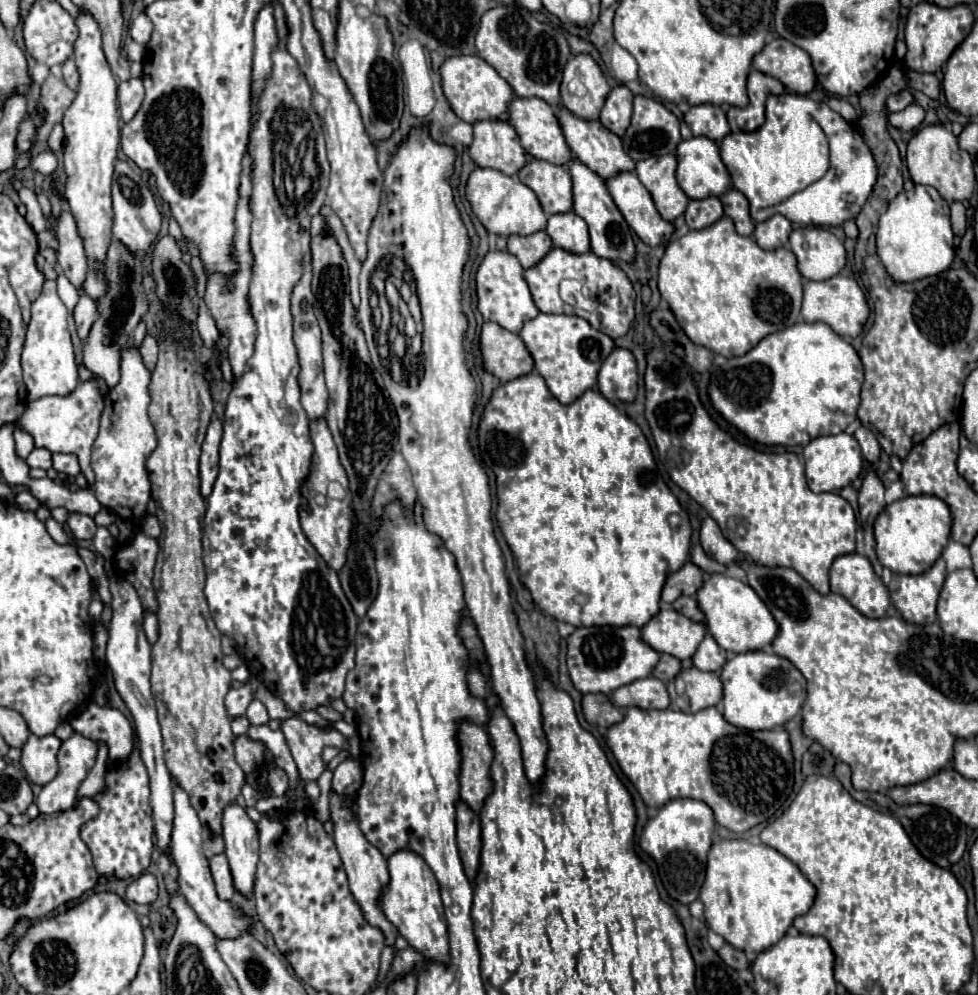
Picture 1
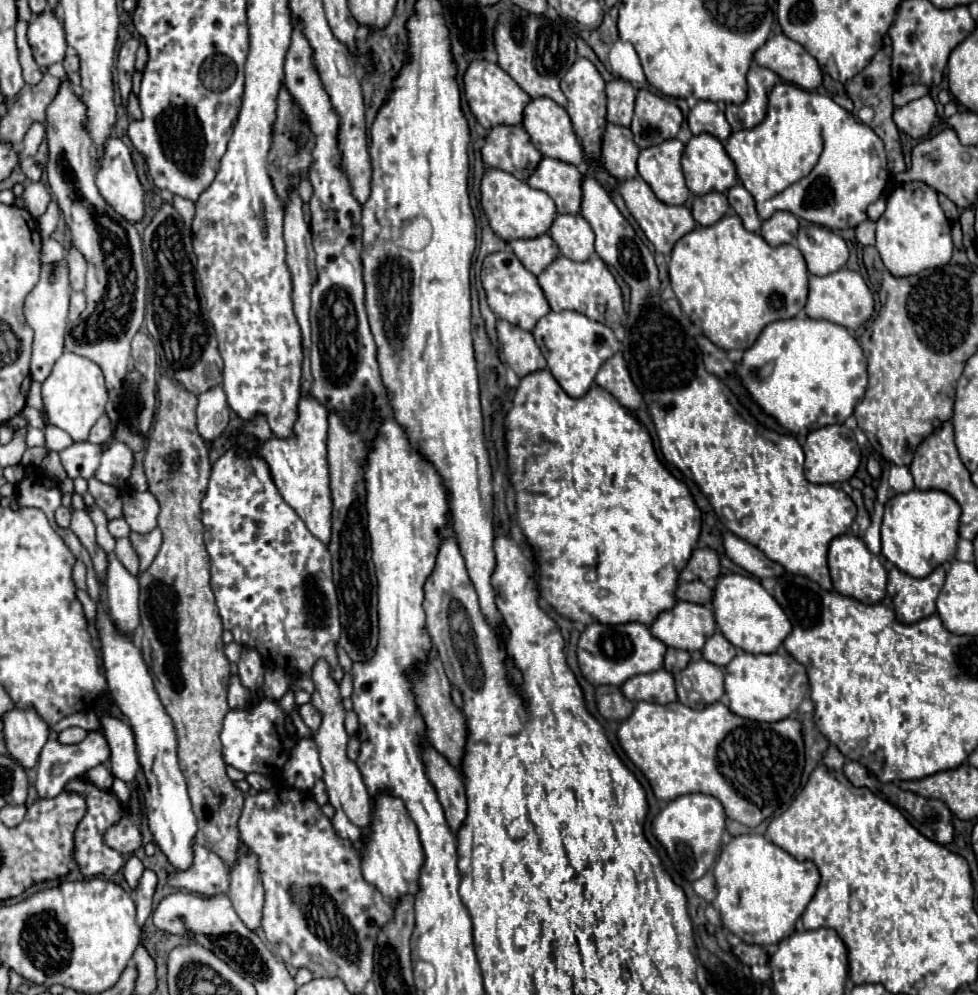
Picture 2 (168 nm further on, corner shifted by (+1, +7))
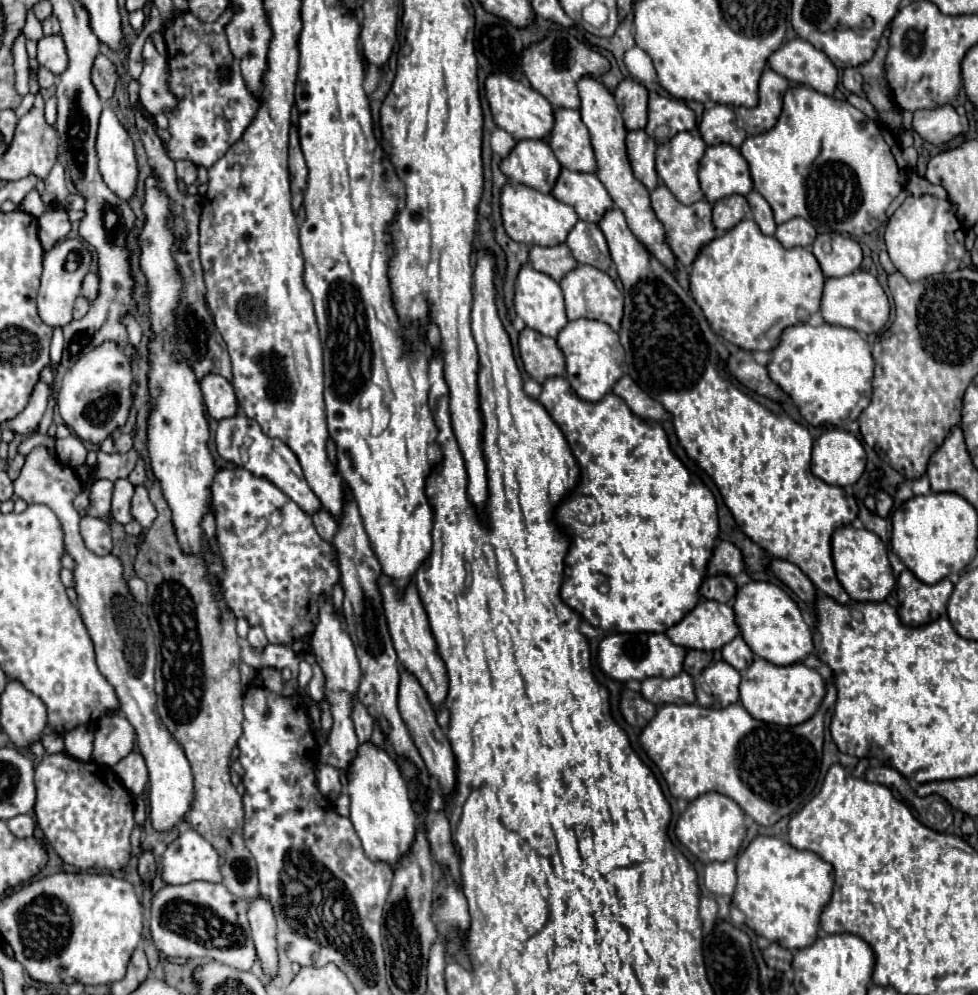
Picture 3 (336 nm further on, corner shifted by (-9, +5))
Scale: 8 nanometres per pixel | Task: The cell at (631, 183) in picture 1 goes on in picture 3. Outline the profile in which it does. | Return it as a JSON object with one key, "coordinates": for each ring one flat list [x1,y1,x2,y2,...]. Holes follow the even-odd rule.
{"coordinates":[[658,185,652,193,650,193,650,199,652,199,652,209,656,211,658,219,664,223,666,227,666,233,668,233,668,245,672,247,674,255,678,257,678,261,688,269,696,255,700,253,700,249,704,245,708,245,714,237,716,237,716,229,714,229,714,223,712,223,712,203,708,201,696,201,692,205,682,205,668,189,666,185]]}

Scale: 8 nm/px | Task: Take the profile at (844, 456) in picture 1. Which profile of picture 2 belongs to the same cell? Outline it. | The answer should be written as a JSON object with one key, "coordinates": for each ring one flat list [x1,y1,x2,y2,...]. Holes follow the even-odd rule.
{"coordinates":[[828,425,812,431,804,443,804,455,804,471,810,483,844,483,856,473,860,465,860,447,854,433,846,425]]}

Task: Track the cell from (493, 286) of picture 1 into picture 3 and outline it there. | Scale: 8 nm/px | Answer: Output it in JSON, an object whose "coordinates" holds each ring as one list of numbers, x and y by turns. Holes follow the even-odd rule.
{"coordinates":[[524,265,520,269,520,273,518,273,514,305,516,305,518,317,522,317,524,323,530,329,534,329,534,331,538,331,542,335,548,335,548,337,556,337,566,327,566,323,568,323,566,311,564,311,564,297,562,297,560,285,552,277,536,271,532,265]]}

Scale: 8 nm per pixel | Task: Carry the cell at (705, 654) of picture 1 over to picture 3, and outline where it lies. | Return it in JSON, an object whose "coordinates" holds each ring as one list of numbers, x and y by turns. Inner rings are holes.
{"coordinates":[[742,635,734,637,734,641,730,641,728,645,722,647,722,657,726,663,730,663,734,669,744,671,750,667,750,663,754,661,754,653,752,649,746,645,746,641,742,639]]}

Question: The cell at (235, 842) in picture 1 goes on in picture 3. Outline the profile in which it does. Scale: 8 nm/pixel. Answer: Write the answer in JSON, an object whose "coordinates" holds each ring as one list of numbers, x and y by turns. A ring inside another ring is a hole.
{"coordinates":[[262,897,254,901,248,909,248,921,252,927,252,939,256,947,256,957,262,963,266,979,276,979,278,975,278,947,276,947,276,921,270,903]]}

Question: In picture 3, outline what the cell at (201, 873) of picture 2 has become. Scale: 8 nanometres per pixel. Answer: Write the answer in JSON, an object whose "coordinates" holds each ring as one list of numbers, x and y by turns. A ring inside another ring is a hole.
{"coordinates":[[182,829,162,855,160,877,168,885,182,885,196,879,220,883,218,853,194,829]]}

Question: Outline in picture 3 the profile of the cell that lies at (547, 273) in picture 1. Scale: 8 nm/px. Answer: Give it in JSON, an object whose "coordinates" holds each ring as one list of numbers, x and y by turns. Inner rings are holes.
{"coordinates":[[578,265,574,271,570,271,560,281,560,287,564,291,566,313,568,313,570,321,574,321,574,319,596,319,596,321,608,323,614,331,620,329,624,297,618,291,618,287,614,285,614,281,604,271,600,271,596,267,590,267,590,265]]}

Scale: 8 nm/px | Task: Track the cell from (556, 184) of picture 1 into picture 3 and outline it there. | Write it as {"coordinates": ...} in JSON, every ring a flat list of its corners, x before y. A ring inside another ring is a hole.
{"coordinates":[[562,169,552,195,558,201,574,207,578,217,588,223,598,223,606,211,614,207,608,191,594,173,576,173]]}

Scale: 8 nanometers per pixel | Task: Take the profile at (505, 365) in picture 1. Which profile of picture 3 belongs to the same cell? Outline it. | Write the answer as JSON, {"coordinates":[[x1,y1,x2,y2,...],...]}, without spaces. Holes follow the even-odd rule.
{"coordinates":[[524,329,520,333,520,355,526,373,538,383,544,383,550,377,562,377,566,373,564,353,556,339,534,329]]}

